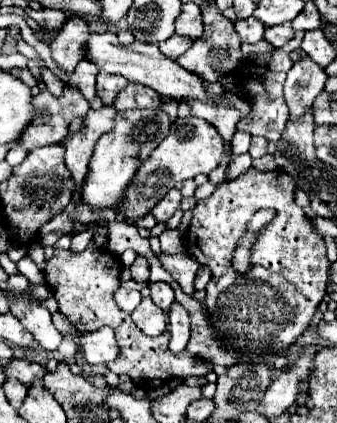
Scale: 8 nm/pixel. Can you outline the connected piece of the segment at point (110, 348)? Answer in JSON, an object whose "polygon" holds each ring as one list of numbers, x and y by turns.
{"polygon":[[104,326,96,332,82,336,82,352,90,364,108,364,116,360,118,346,116,346,116,336,112,334,112,328]]}

